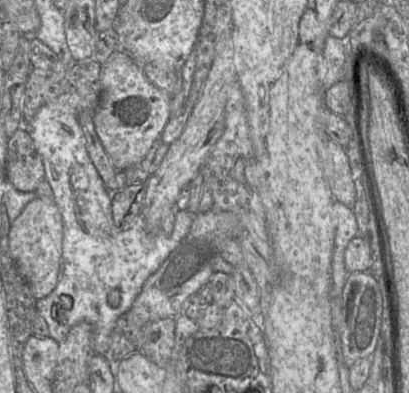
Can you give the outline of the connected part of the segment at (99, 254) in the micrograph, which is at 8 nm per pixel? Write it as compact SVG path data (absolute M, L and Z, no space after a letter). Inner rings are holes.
M46 104L25 126L42 158L45 178L52 188L54 202L59 208L63 223L62 262L58 283L49 295L36 300L34 307L45 319L49 337L59 343L74 325L82 321L90 323L93 327L93 351L104 354L109 350L110 337L117 319L131 308L146 279L158 270L188 234L196 214L177 210L170 236L148 233L141 213L133 219L129 228L119 230L112 216L113 191L106 187L88 154L76 110L64 104ZM113 289L119 289L121 293L117 307L112 307L108 302L108 295ZM62 296L70 297L72 306L61 306L57 310L56 306Z

